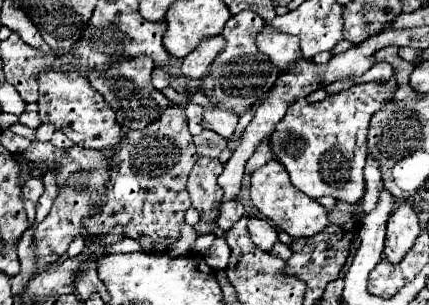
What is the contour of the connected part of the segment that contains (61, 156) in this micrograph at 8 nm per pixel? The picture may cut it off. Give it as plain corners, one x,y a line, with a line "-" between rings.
33,141
29,149
23,153
23,157
29,159
31,163
47,163
49,169
53,169
55,161
59,163
59,169
57,169
59,195
53,201
49,215
33,231
33,241
37,249
35,253
37,271
35,273
39,273
41,267
55,263
65,255
69,243
73,241
73,235
77,235
77,231
85,231
85,227
81,225
83,219
93,213
95,205
101,203
101,199
105,199
105,183
109,179
109,155
101,151
93,151
93,149
83,149
83,147
57,149
49,141
47,143

